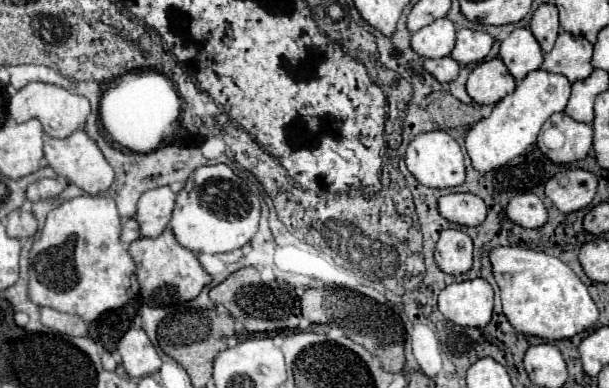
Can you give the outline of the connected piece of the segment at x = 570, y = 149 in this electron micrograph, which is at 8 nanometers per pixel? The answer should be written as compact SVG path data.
M554 113L544 129L548 127L556 127L562 135L564 135L564 145L560 149L548 149L542 139L538 139L538 149L552 161L558 165L564 163L572 163L572 161L580 161L588 155L590 147L592 147L592 127L586 123L578 123L572 117L568 117L566 113Z

